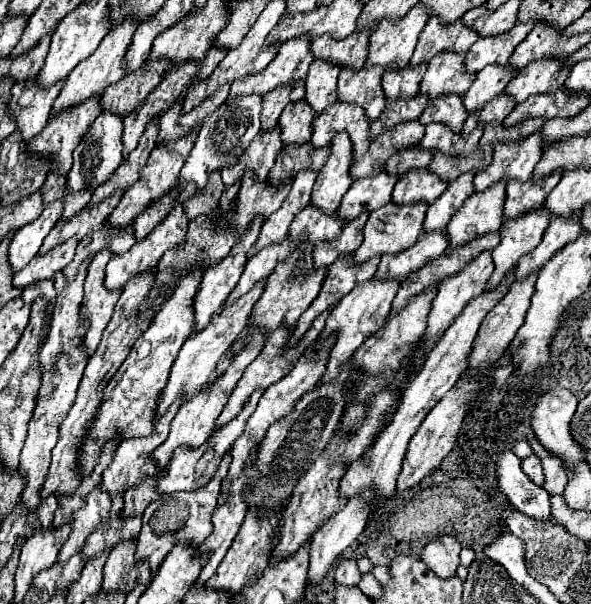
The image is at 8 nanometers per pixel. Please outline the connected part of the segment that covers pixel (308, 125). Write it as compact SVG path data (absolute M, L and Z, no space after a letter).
M302 99L298 103L290 103L286 105L286 109L282 111L282 117L278 121L280 127L280 137L284 145L304 145L306 141L310 141L310 133L312 133L312 119L314 119L314 111L310 109L310 105Z

